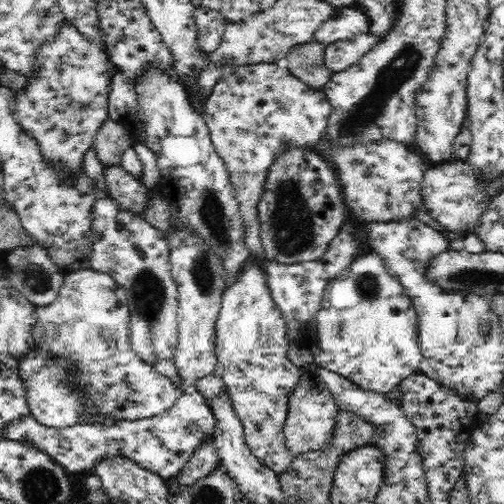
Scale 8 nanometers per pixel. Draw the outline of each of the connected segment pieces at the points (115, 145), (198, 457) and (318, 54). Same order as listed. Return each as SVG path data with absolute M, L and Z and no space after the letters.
M114 120L106 123L94 139L94 150L104 168L109 169L121 163L125 150L133 148L135 140L130 138L126 128Z
M206 445L189 460L186 468L177 476L176 482L184 488L192 486L220 469L220 466L214 445Z
M316 40L305 45L298 45L288 55L285 64L310 88L320 89L328 85L336 73L326 66L326 49L328 49L327 43Z

